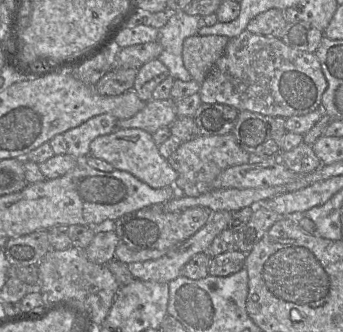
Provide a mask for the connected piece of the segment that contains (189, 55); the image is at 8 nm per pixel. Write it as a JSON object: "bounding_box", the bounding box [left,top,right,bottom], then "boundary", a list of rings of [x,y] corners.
{"bounding_box":[182,34,228,84],"boundary":[[[199,34],[184,40],[182,59],[194,81],[201,84],[205,80],[216,61],[222,56],[228,40],[225,36]]]}

